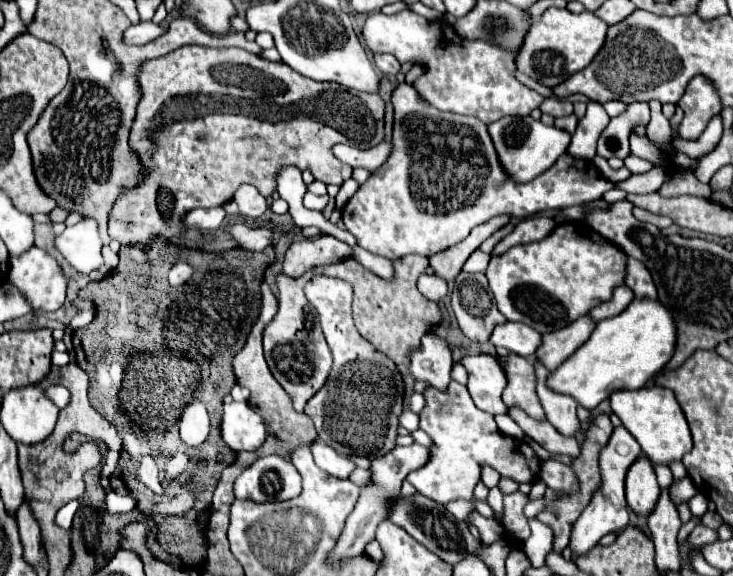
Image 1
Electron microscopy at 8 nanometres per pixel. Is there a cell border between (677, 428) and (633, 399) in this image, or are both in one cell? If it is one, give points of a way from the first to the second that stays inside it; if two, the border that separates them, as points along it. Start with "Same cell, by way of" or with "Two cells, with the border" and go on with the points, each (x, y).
Same cell, by way of (653, 416)

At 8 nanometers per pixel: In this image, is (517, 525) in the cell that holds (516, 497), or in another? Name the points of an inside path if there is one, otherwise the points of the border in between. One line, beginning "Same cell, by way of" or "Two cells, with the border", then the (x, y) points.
Same cell, by way of (516, 508)

